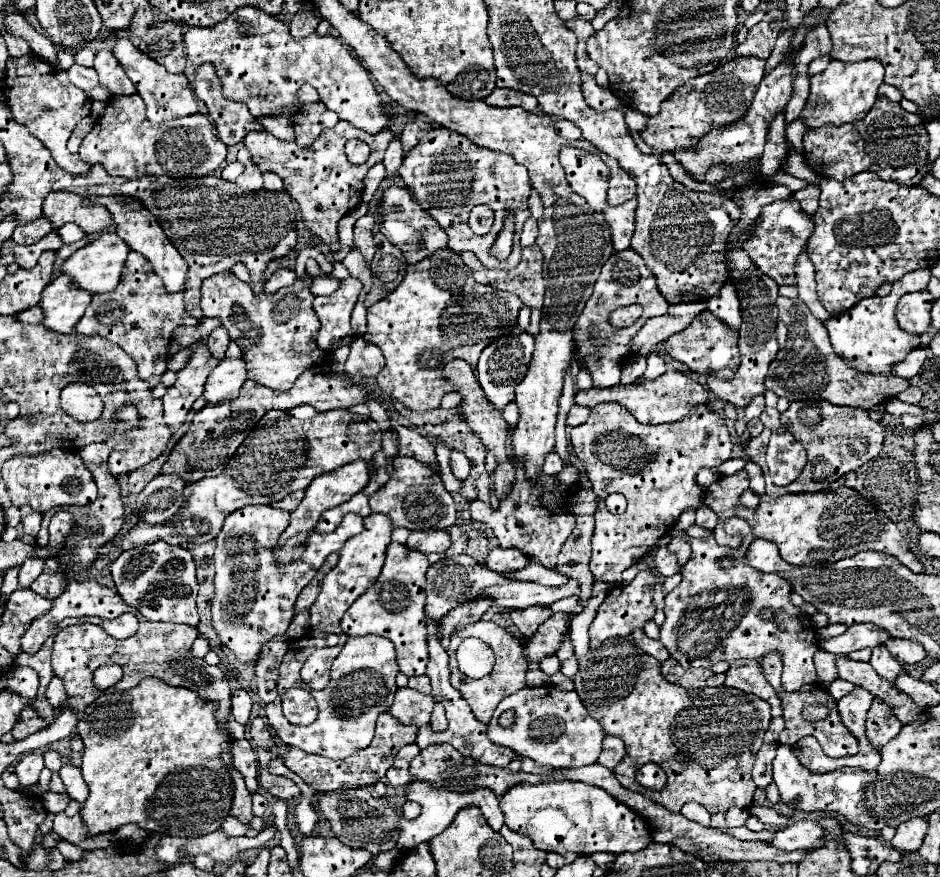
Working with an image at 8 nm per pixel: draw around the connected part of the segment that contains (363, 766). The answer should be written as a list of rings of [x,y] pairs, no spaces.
[[[383,712],[377,718],[375,742],[365,750],[359,750],[353,756],[335,762],[331,758],[323,758],[323,756],[317,756],[317,754],[305,754],[299,748],[289,748],[285,752],[285,756],[283,756],[283,762],[291,772],[301,776],[303,782],[307,786],[311,786],[315,792],[335,792],[335,790],[349,790],[349,788],[365,788],[365,786],[371,786],[371,784],[379,782],[381,778],[385,778],[385,772],[393,766],[393,760],[395,760],[397,752],[403,746],[413,744],[415,738],[417,738],[417,728],[415,726],[401,726],[399,720],[395,720],[389,712]]]

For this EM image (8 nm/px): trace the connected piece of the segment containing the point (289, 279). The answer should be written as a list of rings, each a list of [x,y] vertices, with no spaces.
[[[277,270],[265,284],[265,294],[275,294],[283,286],[291,286],[295,282],[295,270]]]

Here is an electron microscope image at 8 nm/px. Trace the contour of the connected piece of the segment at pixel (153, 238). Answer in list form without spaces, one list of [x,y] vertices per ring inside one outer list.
[[[91,195],[87,196],[87,198],[105,206],[105,208],[111,212],[111,216],[113,216],[113,228],[115,228],[117,236],[121,236],[121,238],[131,246],[131,250],[143,254],[143,256],[151,262],[153,270],[163,278],[168,293],[173,294],[185,290],[187,264],[185,264],[185,260],[181,258],[181,254],[175,252],[175,246],[167,240],[165,232],[159,228],[155,216],[151,216],[151,212],[147,212],[147,208],[143,208],[139,202],[135,202],[135,204],[125,204],[127,200],[119,200],[119,198],[113,196]]]

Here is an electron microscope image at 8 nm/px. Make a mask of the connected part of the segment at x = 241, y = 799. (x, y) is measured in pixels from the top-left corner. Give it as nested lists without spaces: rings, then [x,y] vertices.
[[[225,752],[223,756],[223,762],[227,764],[231,776],[233,776],[233,782],[235,782],[235,798],[233,798],[233,808],[231,808],[231,814],[235,814],[235,818],[239,820],[253,820],[253,812],[251,812],[251,792],[247,790],[245,782],[243,782],[243,776],[233,768],[231,764],[231,752]]]

